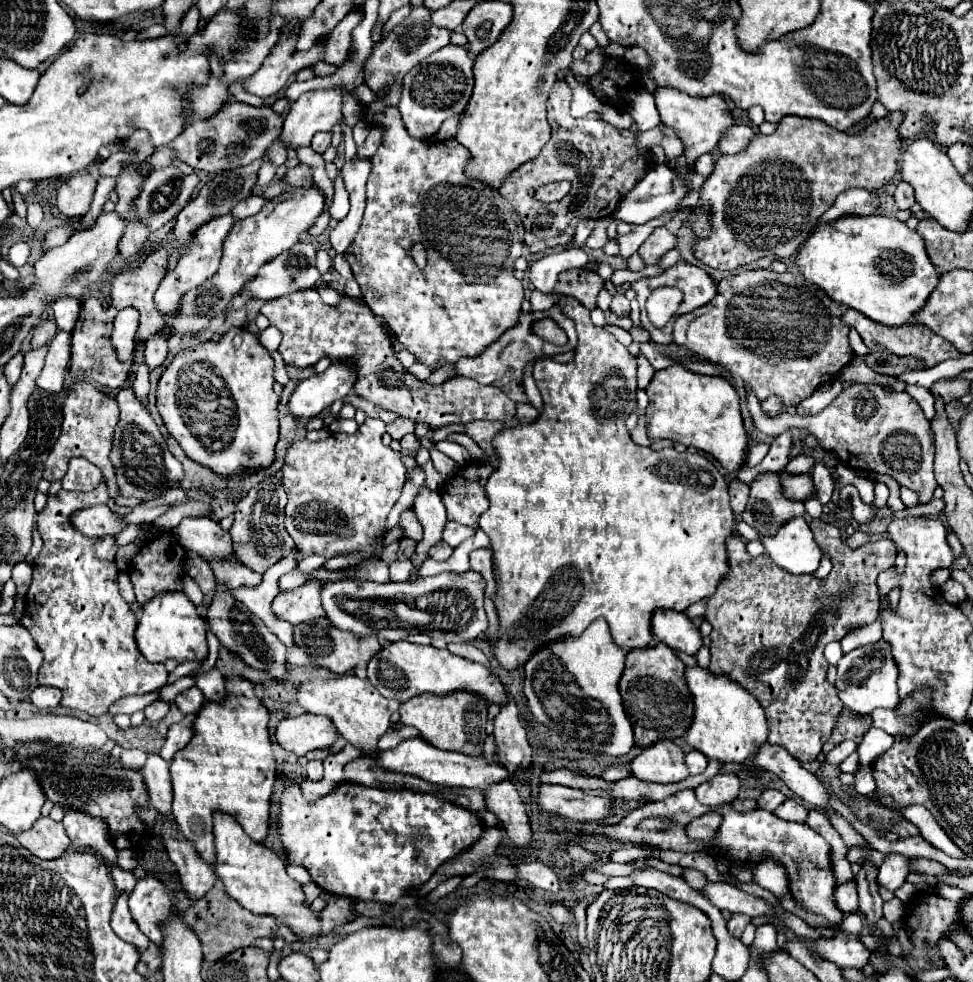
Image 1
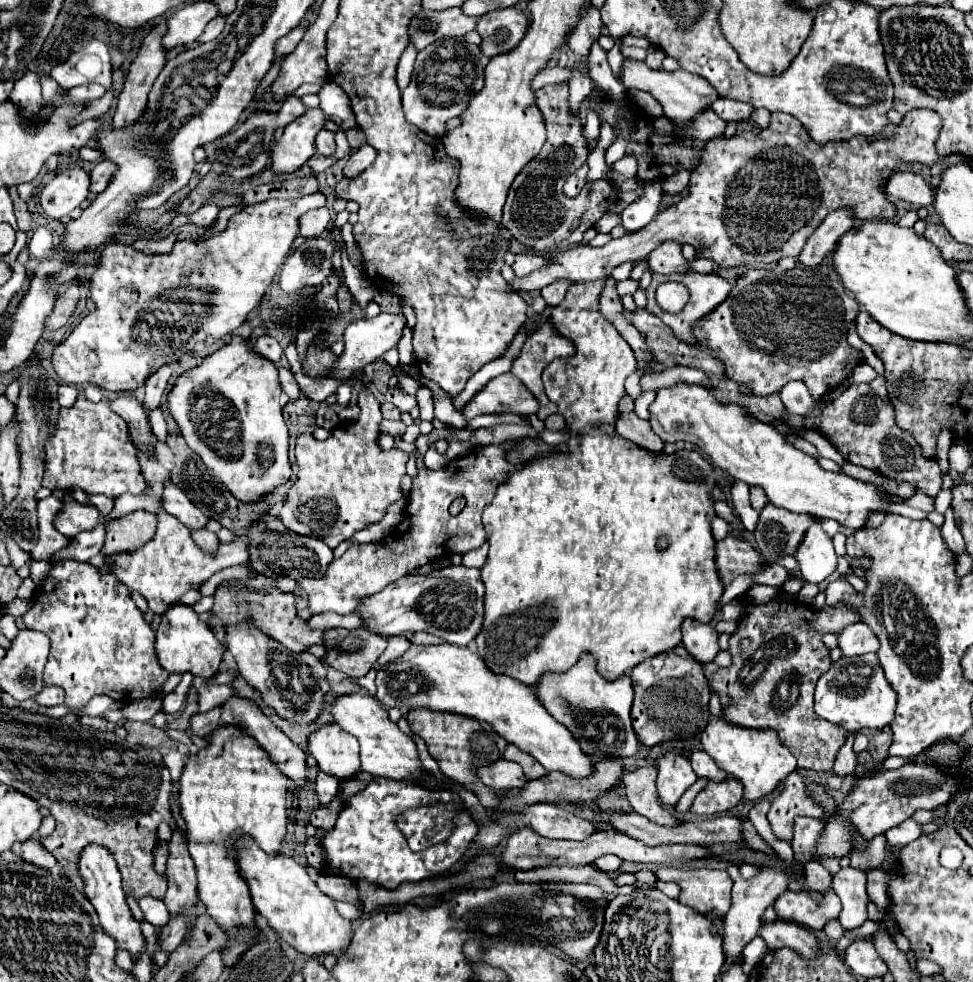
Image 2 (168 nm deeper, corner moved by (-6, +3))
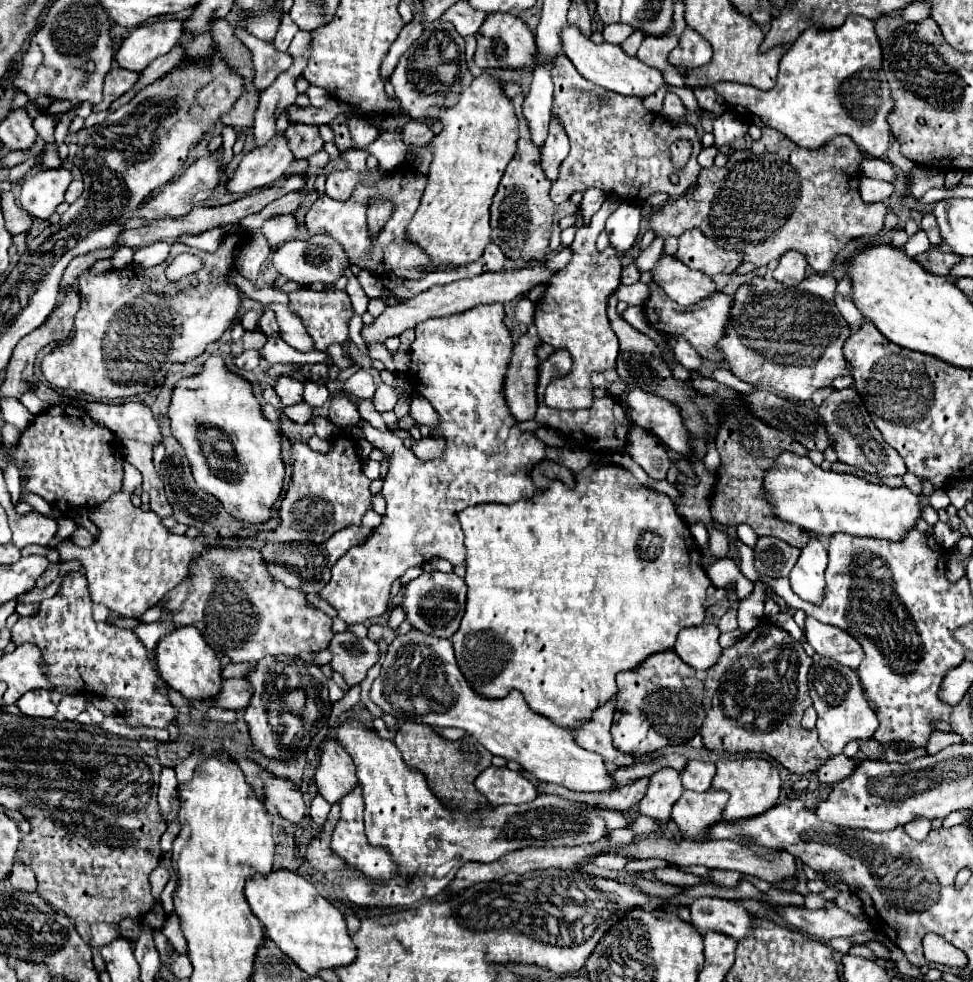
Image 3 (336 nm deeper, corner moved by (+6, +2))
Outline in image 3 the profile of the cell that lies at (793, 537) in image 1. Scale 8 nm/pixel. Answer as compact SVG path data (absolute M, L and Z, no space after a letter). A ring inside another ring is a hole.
M808 533L810 539L798 557L796 567L790 571L792 591L810 603L820 603L826 580L825 571L828 564L828 553L822 541Z

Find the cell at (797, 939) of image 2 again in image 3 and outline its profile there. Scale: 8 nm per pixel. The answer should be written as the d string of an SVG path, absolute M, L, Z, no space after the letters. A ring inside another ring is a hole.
M700 897L690 905L692 925L700 931L720 931L730 937L744 939L756 925L752 913L748 913L738 901L722 897Z

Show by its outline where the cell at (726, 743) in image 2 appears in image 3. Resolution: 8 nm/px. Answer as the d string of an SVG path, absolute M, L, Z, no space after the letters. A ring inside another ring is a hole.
M722 757L716 763L716 775L712 781L714 789L724 789L730 793L730 801L724 811L724 819L736 821L752 815L760 815L776 805L780 795L780 775L778 769L762 757Z

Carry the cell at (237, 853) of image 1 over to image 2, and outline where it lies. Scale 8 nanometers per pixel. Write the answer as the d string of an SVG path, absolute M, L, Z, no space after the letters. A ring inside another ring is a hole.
M240 838L238 866L250 886L256 910L266 918L268 926L276 930L276 934L294 950L318 960L328 954L338 958L346 952L352 942L352 924L338 914L334 900L320 892L316 882L308 876L306 868L300 866L294 858L282 854L270 856L262 852L254 840Z

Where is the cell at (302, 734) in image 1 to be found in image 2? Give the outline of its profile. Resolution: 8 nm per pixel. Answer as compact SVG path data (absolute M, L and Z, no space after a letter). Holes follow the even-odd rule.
M328 724L314 732L308 742L308 752L316 758L322 772L338 780L350 780L360 774L358 740L338 724Z

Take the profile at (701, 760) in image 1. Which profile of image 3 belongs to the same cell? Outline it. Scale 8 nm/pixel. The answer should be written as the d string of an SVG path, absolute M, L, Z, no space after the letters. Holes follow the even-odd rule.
M688 761L686 767L680 771L680 779L684 789L692 789L692 791L706 791L710 789L712 777L716 773L716 765L714 763L702 763L702 761Z

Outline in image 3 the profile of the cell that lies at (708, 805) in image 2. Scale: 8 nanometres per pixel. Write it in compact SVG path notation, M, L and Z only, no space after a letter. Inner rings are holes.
M684 791L678 803L674 803L672 819L682 831L684 839L704 841L704 831L712 823L722 819L728 795L724 791Z

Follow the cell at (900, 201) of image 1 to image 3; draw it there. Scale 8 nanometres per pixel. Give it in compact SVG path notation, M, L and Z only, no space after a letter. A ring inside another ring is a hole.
M870 177L860 179L860 197L866 199L866 203L886 201L894 193L894 185L888 181L878 181Z

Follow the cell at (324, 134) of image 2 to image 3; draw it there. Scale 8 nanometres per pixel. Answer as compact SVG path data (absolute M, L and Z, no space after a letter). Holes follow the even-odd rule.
M290 125L286 129L286 137L296 159L308 159L324 147L324 141L316 125Z

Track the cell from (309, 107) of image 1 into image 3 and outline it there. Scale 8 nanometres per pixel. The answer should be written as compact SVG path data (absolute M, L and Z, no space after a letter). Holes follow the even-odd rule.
M278 133L266 147L254 147L242 157L228 189L234 193L248 193L252 189L268 187L282 179L292 163L294 155L290 155L286 135Z

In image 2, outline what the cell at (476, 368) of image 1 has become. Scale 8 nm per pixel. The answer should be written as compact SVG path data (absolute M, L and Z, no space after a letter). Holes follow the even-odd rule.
M546 322L542 328L538 328L528 336L520 356L514 360L510 372L518 376L526 384L526 388L538 398L540 420L546 420L550 414L556 414L556 404L548 400L542 386L544 368L556 358L570 358L574 354L576 354L576 346L568 338L562 338L552 328L552 324Z

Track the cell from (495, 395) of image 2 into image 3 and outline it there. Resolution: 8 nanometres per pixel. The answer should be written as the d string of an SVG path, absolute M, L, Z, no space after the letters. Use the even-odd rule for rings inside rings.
M530 325L526 333L520 335L520 339L514 343L510 367L506 371L504 379L504 399L518 421L534 419L536 413L536 369L538 369L538 357L534 355L534 349L542 341L538 339L536 327Z

